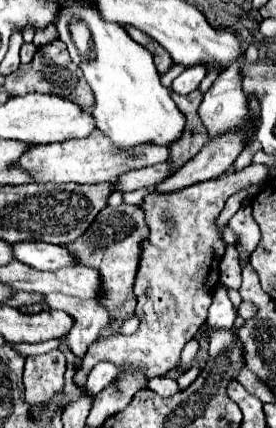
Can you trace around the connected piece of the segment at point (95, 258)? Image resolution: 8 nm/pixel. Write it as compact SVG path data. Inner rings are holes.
M118 205L104 207L94 223L86 229L82 237L64 247L76 257L76 265L92 267L100 271L100 289L98 303L108 309L112 319L126 319L134 313L134 271L138 269L138 253L142 251L142 237L146 237L146 221L142 217L142 209L138 205Z

